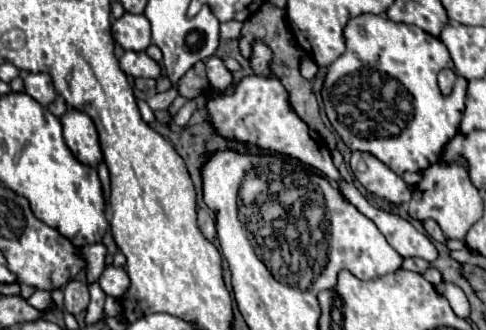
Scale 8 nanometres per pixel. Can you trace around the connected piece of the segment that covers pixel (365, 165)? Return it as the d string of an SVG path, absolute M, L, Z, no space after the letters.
M355 151L351 155L351 169L353 169L355 177L359 179L359 183L369 193L375 193L395 205L409 203L413 187L407 185L397 173L393 173L387 165L383 165L373 155Z

